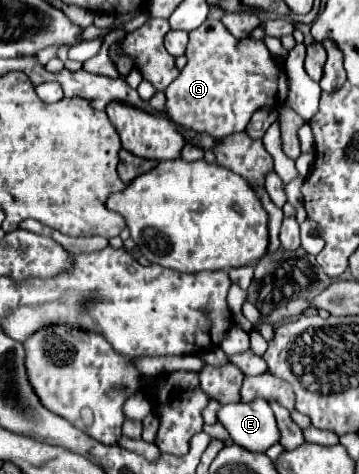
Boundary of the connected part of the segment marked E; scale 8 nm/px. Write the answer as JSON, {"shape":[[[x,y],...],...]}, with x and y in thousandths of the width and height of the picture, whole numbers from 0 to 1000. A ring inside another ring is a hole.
{"shape":[[[730,840],[613,857],[607,890],[635,907],[657,937],[696,954],[741,954],[741,945],[780,924],[763,873]]]}

